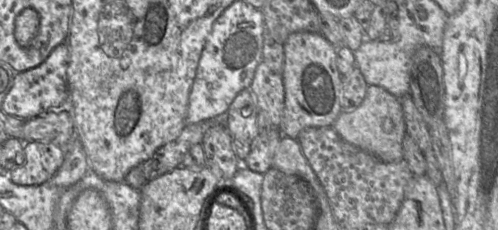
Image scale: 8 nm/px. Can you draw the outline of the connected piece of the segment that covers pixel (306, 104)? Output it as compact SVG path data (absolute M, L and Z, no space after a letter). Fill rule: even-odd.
M295 32L288 36L284 45L284 68L282 80L285 101L279 130L283 136L297 139L299 133L307 127L332 127L341 113L342 75L336 62L336 48L321 33Z

